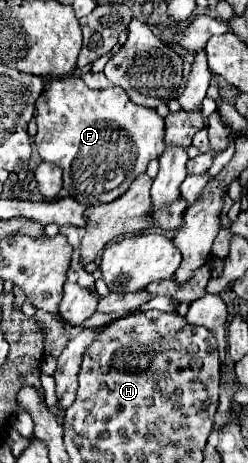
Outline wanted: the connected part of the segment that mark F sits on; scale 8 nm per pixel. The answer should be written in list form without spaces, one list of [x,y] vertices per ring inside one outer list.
[[[65,76],[63,80],[51,80],[47,90],[35,102],[37,108],[37,136],[35,148],[43,162],[51,162],[63,170],[63,188],[69,196],[83,204],[105,204],[117,200],[131,182],[147,170],[147,164],[157,158],[165,144],[165,122],[153,110],[137,106],[129,100],[127,92],[119,86],[103,90],[91,90],[79,76]]]

